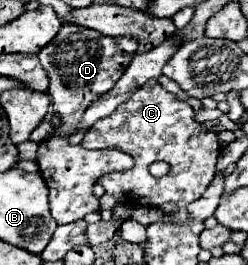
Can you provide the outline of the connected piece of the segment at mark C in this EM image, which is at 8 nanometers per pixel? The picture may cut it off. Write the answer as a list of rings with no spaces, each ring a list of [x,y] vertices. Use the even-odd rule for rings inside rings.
[[[157,80],[147,82],[145,86],[141,86],[127,102],[123,102],[113,114],[109,114],[107,118],[95,122],[95,126],[91,126],[81,142],[83,148],[119,148],[127,154],[131,154],[135,158],[135,166],[129,172],[123,174],[109,174],[109,176],[101,176],[97,182],[105,188],[107,194],[115,196],[121,204],[129,204],[129,206],[151,206],[151,208],[159,208],[165,212],[163,222],[167,224],[187,224],[191,220],[191,214],[187,212],[187,204],[199,200],[207,186],[213,180],[213,170],[215,170],[215,162],[219,156],[219,140],[217,140],[217,132],[213,130],[203,130],[201,124],[195,120],[195,110],[187,104],[177,100],[173,94],[169,94]],[[151,162],[169,162],[171,170],[167,176],[163,178],[155,178],[149,174],[149,164]]]

